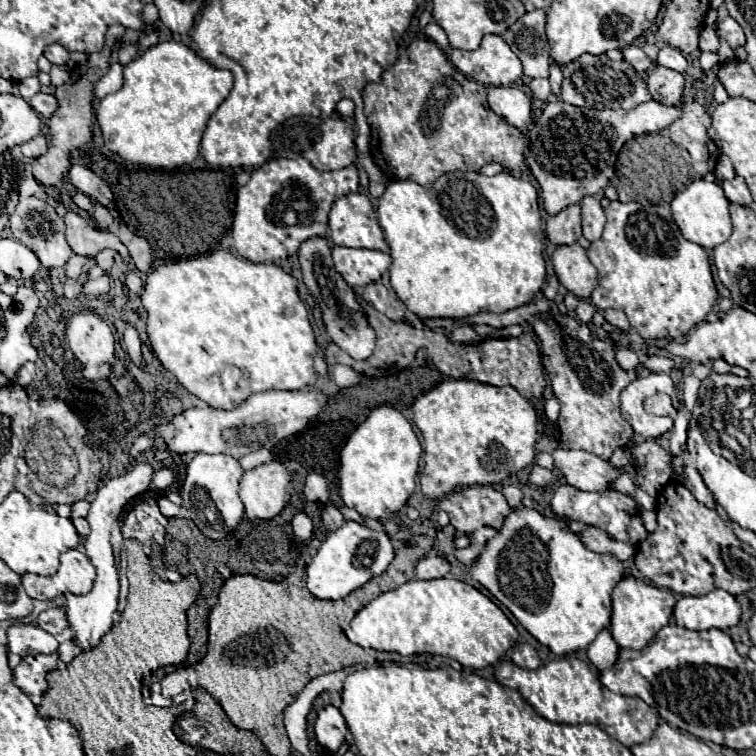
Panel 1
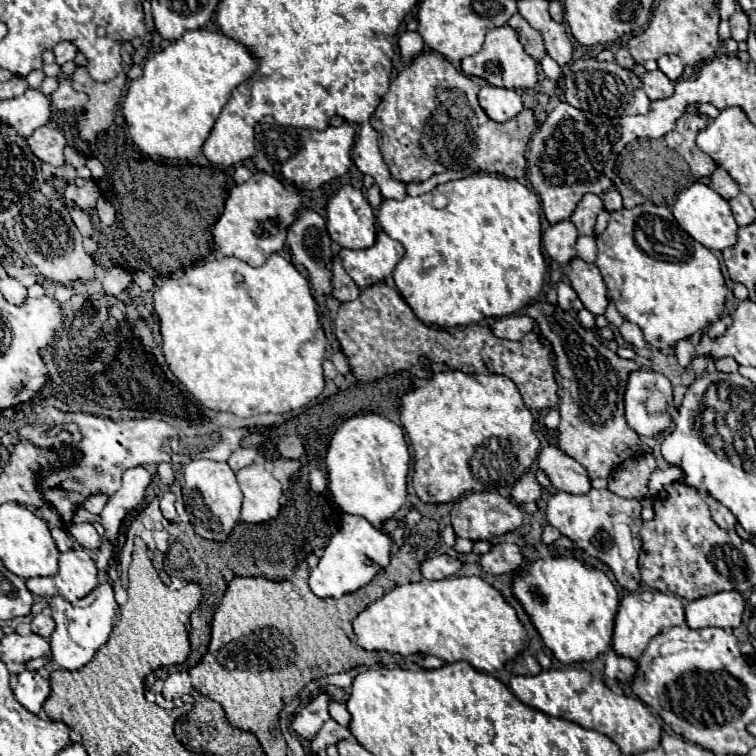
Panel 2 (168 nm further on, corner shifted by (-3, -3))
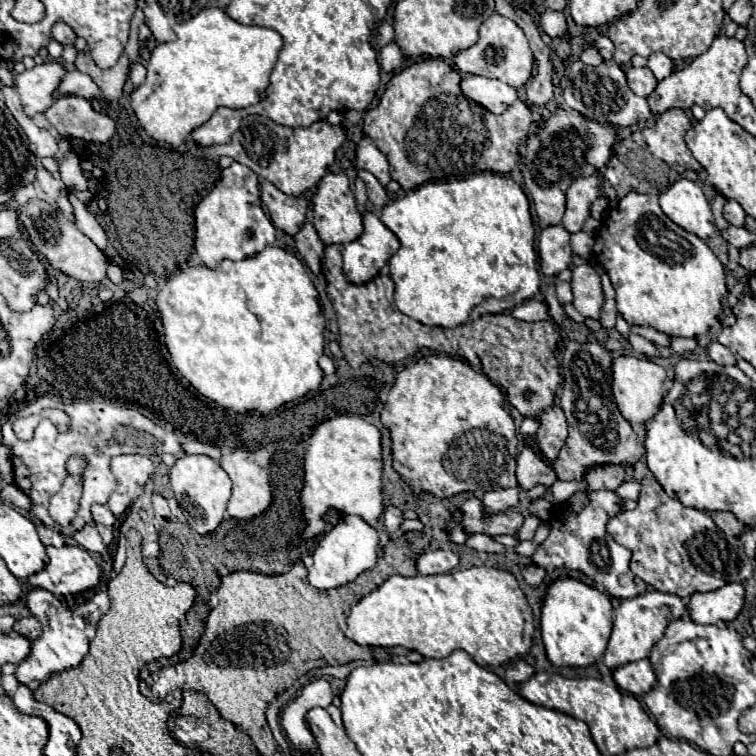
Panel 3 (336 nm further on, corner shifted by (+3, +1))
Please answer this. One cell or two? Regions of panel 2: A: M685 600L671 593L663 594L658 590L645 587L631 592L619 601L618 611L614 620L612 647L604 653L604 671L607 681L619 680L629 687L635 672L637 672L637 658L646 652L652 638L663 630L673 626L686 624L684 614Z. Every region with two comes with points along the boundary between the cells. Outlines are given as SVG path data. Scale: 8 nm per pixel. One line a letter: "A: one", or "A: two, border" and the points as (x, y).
A: two, border (611, 647), (620, 655), (631, 657), (635, 660)

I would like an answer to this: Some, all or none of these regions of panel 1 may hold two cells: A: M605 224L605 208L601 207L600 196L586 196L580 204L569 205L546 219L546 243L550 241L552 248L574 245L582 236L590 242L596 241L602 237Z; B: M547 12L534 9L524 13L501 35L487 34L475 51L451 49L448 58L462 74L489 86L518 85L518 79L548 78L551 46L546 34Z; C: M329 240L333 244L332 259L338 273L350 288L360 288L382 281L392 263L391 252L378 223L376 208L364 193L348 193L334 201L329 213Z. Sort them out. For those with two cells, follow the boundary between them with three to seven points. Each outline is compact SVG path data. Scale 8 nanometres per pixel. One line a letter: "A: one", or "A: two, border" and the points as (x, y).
A: two, border (579, 204), (580, 228), (583, 235)
B: two, border (501, 35), (501, 38), (521, 63), (524, 78)
C: two, border (333, 246), (375, 248), (388, 252)

